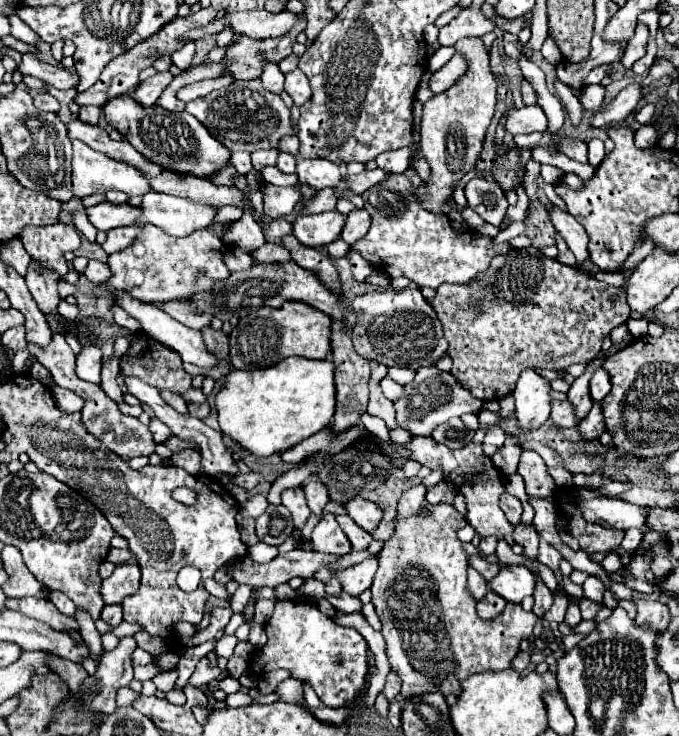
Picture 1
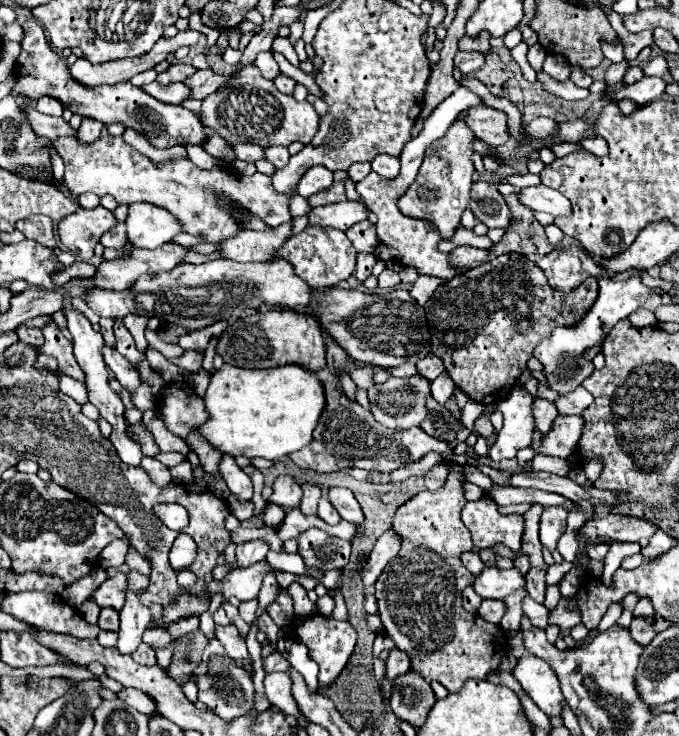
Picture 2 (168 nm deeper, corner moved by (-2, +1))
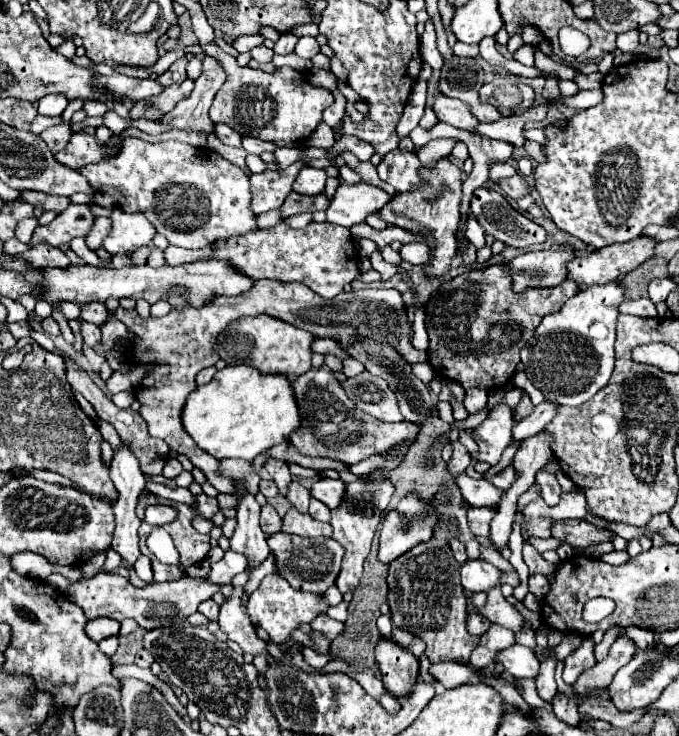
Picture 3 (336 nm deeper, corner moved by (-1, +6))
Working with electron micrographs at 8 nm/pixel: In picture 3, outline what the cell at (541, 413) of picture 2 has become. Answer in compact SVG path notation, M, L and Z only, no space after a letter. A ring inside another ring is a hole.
M523 395L523 399L521 399L521 401L519 401L519 405L515 407L515 421L519 421L519 419L527 417L527 415L531 413L531 409L533 409L533 403L531 403L529 395Z

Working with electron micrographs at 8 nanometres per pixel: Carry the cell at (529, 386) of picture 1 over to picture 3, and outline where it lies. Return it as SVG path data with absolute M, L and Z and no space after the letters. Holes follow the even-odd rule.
M505 403L497 405L491 415L475 429L475 441L479 449L479 461L497 465L503 451L513 443L513 409Z

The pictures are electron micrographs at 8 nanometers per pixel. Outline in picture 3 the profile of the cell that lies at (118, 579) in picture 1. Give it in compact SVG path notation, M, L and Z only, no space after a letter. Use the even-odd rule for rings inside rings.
M99 571L91 579L81 579L73 583L67 589L67 599L71 599L75 605L79 605L87 619L95 617L113 617L117 621L123 621L127 617L135 619L139 627L143 629L155 629L155 627L171 627L179 625L183 619L193 615L197 611L197 605L205 599L211 599L213 593L217 593L221 585L209 583L207 579L177 579L177 581L167 581L167 583L151 583L143 589L133 587L129 579L117 575L117 573L105 573Z

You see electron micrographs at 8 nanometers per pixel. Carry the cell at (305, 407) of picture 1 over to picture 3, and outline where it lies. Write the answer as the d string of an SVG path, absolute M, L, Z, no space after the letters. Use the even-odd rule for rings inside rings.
M227 365L215 373L211 383L197 387L187 397L181 419L193 441L215 459L241 457L245 461L253 461L259 453L287 441L301 425L299 405L295 405L287 375L263 375L247 365Z

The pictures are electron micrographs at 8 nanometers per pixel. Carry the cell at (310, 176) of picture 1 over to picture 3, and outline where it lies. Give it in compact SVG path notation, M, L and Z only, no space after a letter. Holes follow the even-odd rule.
M303 167L293 183L293 191L301 195L319 195L325 189L325 181L327 181L327 173L323 169Z

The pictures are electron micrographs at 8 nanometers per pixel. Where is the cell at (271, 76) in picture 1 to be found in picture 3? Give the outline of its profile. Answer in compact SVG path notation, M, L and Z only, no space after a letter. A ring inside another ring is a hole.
M259 45L255 49L251 49L251 57L257 61L257 63L271 63L273 59L273 49L265 47L265 45Z

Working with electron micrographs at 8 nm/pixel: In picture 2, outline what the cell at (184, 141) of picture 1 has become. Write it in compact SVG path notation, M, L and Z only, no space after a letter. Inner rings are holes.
M28 20L22 25L24 37L20 40L20 56L16 58L16 84L12 88L12 96L26 96L38 100L42 96L52 96L60 100L72 114L80 114L84 118L98 120L102 124L120 122L136 132L144 134L146 140L156 148L170 148L176 144L202 144L206 138L204 126L198 116L190 110L174 104L162 104L150 98L144 90L132 86L130 82L118 84L100 84L100 86L84 86L76 82L70 74L68 64L50 48L46 42L44 30L36 20Z

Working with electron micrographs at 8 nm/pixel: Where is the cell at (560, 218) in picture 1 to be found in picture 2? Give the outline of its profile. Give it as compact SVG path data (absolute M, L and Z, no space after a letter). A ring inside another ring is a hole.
M544 184L534 186L534 188L522 188L518 194L520 204L524 204L530 210L536 212L548 212L554 216L568 216L572 214L570 202L564 194L560 194L558 190L552 190Z

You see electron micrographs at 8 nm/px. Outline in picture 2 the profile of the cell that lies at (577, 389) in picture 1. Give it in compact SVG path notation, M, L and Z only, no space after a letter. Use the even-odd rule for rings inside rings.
M556 418L550 432L544 434L540 440L538 454L544 456L558 456L558 458L570 458L570 454L576 450L576 442L580 438L582 430L582 418Z

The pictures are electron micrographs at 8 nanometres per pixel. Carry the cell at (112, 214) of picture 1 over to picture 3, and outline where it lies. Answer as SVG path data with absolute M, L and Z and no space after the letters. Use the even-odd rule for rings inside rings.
M69 205L49 225L35 229L31 245L37 245L41 241L47 241L53 247L71 243L73 237L87 237L93 223L95 215L91 213L91 205Z

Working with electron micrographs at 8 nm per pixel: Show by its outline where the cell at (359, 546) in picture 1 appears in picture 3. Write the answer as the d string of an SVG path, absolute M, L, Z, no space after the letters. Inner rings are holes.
M311 499L309 515L311 515L311 517L315 517L315 519L319 519L319 521L329 521L329 519L331 519L331 509L327 509L327 505L323 505L321 501Z

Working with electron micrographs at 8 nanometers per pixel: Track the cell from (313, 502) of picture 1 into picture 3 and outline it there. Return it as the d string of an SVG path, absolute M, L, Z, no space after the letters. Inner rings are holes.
M293 481L289 485L289 493L287 493L287 499L291 501L291 505L301 511L301 513L307 513L309 509L309 501L311 501L311 491L307 487L303 487L299 481Z

